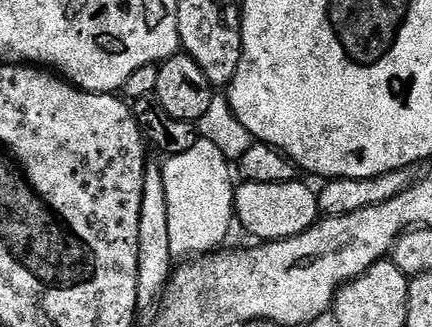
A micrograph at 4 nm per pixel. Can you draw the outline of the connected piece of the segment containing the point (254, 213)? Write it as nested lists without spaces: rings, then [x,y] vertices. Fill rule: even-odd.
[[[297,179],[290,183],[250,183],[237,184],[235,220],[257,242],[285,241],[311,229],[318,220],[318,197]]]

